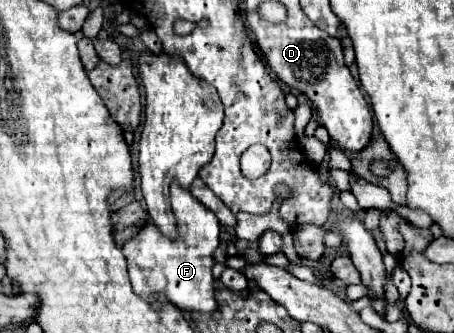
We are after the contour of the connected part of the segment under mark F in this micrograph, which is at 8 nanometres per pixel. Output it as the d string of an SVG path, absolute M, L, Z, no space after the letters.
M172 182L170 186L170 198L172 198L172 212L176 218L178 236L176 238L164 236L156 228L156 224L148 218L138 230L138 234L134 234L122 246L122 252L128 260L128 274L130 274L132 286L136 294L142 298L162 294L178 308L184 308L188 314L192 312L212 314L218 308L214 300L212 252L220 244L220 238L218 238L220 222L214 212L204 208L186 188L182 188L176 182Z

